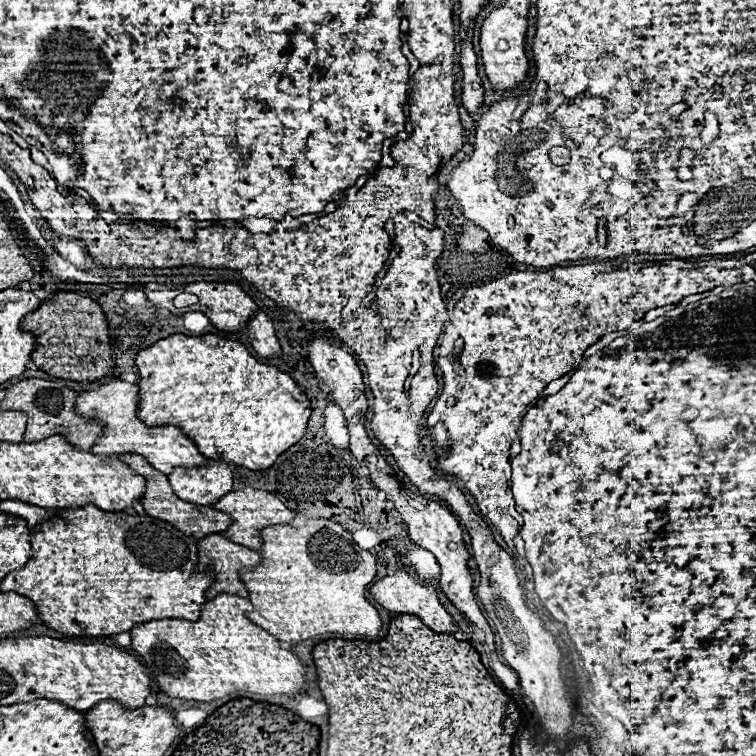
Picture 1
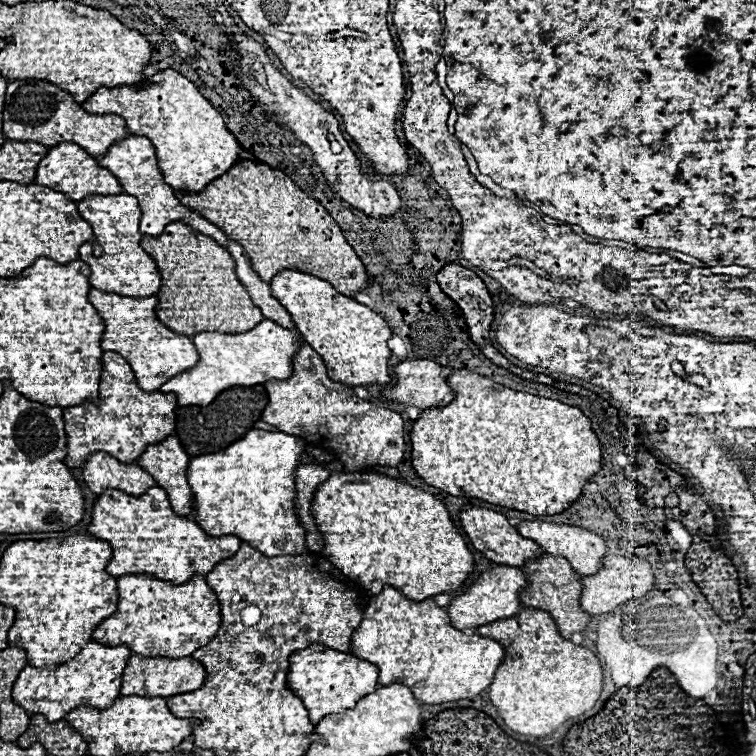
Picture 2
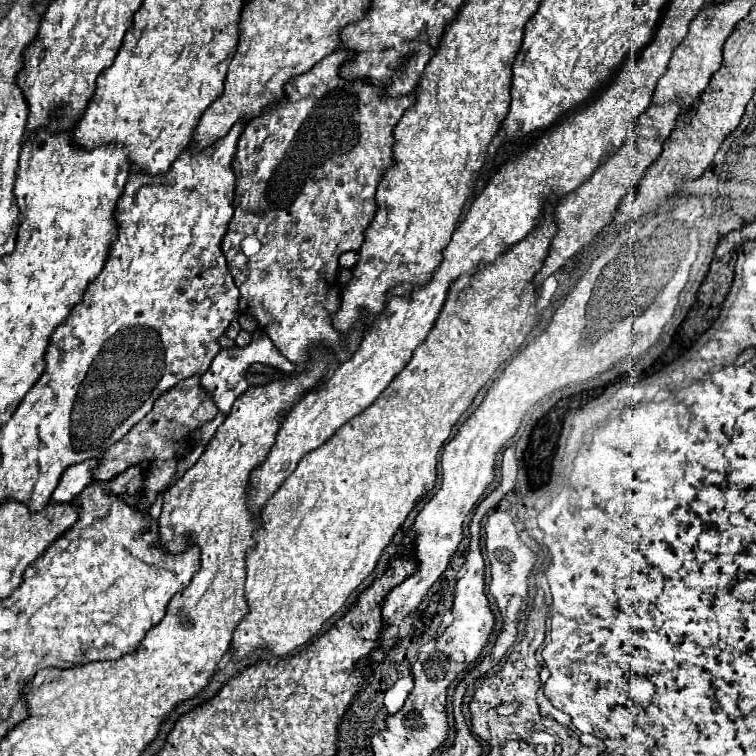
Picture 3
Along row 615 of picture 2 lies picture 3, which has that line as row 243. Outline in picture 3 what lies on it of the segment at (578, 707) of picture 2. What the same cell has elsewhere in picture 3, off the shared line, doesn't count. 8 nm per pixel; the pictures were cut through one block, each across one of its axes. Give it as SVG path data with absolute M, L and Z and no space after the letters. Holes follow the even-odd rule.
M546 208L546 216L540 220L538 228L524 240L520 240L518 244L514 244L506 254L502 254L494 264L488 264L488 266L482 266L478 274L474 276L462 276L458 280L452 282L450 290L448 290L448 298L446 298L446 304L434 324L434 328L430 330L428 338L414 350L412 354L412 360L406 364L406 368L388 384L388 388L364 410L360 412L358 416L354 416L352 420L348 420L334 436L332 440L328 440L326 444L318 446L316 450L312 450L310 454L306 454L296 472L292 472L284 482L282 486L274 492L274 496L268 500L268 504L264 506L264 510L260 512L260 528L256 532L256 548L248 554L248 560L246 560L246 586L244 586L244 592L246 594L246 600L248 600L248 608L250 608L250 614L242 620L242 624L236 628L234 632L234 638L232 638L232 644L230 644L230 650L228 650L228 656L230 660L234 662L240 662L242 658L250 656L254 650L258 648L266 648L270 650L276 657L286 656L286 654L292 654L294 650L298 650L300 646L306 646L322 628L322 624L334 616L346 602L346 598L352 594L352 590L374 570L382 550L392 542L392 536L396 534L396 530L400 528L400 524L406 520L408 512L414 508L414 504L426 494L426 488L430 486L430 490L434 488L436 484L436 456L442 448L442 444L446 442L446 438L450 436L450 430L452 426L458 422L458 418L468 410L468 406L472 404L474 396L480 392L480 388L492 378L494 370L506 362L516 350L518 346L526 340L528 332L534 328L534 324L538 322L538 314L536 314L536 300L538 300L538 294L536 294L536 286L532 284L532 278L534 274L542 268L542 262L548 254L548 246L550 246L550 240L552 236L556 234L556 226L554 226L554 218L552 218L552 208Z

